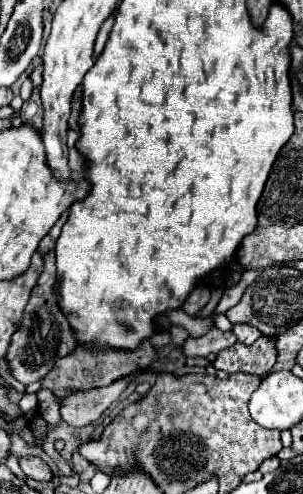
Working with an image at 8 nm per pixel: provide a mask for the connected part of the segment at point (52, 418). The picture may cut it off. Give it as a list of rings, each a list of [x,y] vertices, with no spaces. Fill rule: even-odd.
[[[41,389],[37,391],[37,397],[39,397],[39,415],[49,423],[49,425],[59,425],[63,419],[61,419],[61,413],[59,413],[59,399],[49,391],[49,389]]]

